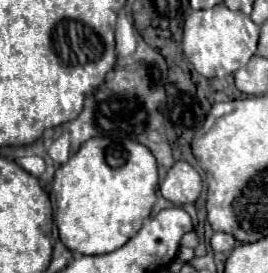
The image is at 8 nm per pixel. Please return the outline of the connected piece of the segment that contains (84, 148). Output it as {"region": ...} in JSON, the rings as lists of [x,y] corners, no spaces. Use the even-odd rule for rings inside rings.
{"region":[[[89,138],[55,172],[49,193],[53,219],[61,242],[79,254],[109,254],[121,248],[151,214],[157,200],[157,162],[151,150],[135,140],[113,142],[109,138]]]}

